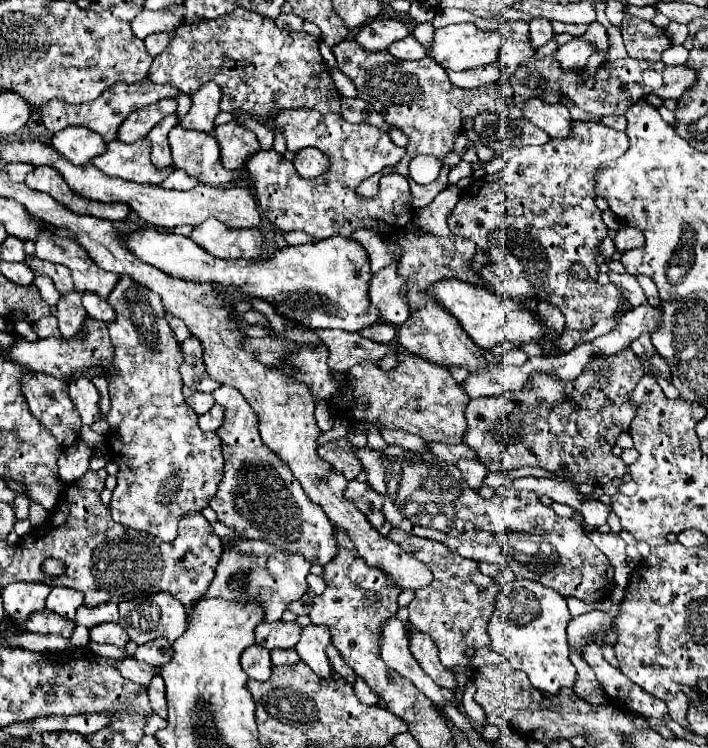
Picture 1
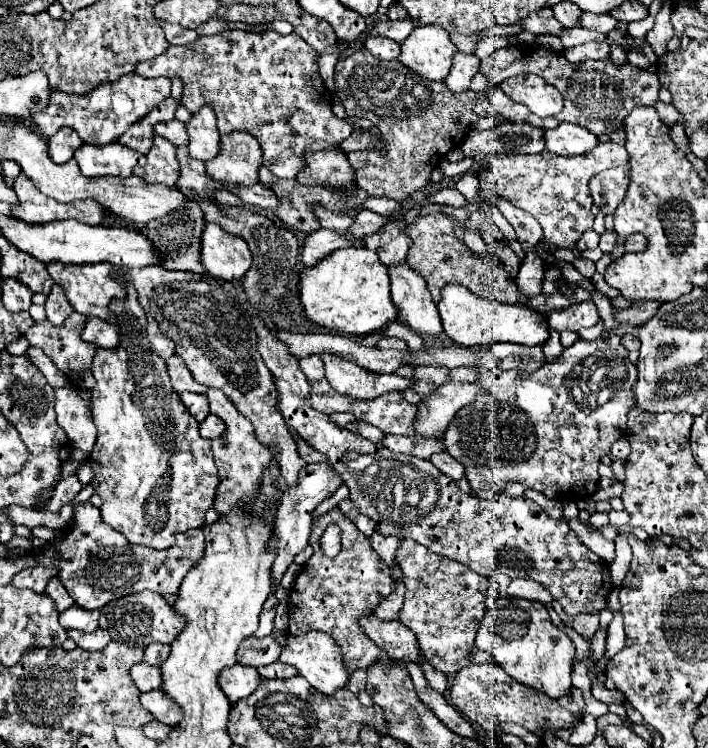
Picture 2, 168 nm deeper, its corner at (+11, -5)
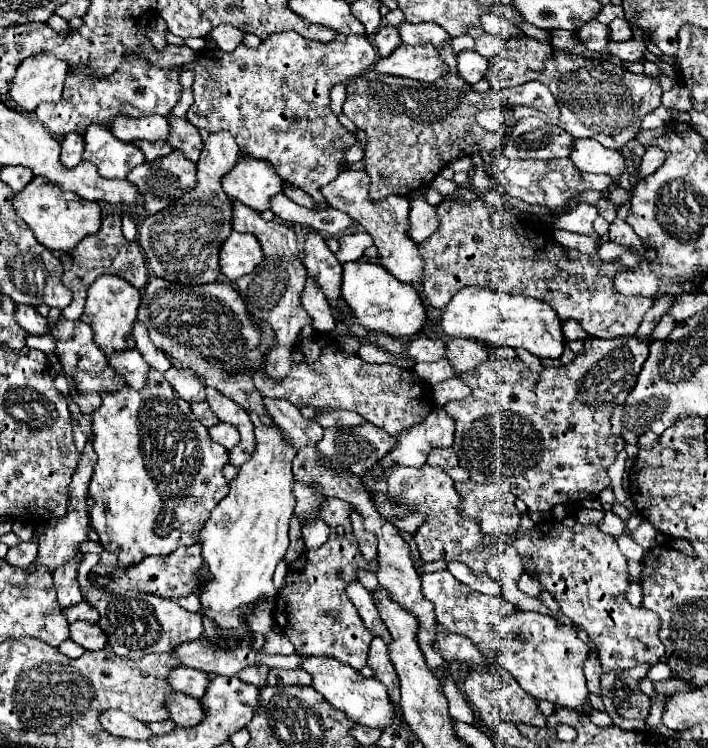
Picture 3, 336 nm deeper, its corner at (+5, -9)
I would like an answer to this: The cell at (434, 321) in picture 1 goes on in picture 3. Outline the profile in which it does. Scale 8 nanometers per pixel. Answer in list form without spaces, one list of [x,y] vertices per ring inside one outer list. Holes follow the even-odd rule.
[[[342,171],[332,183],[328,183],[322,189],[322,195],[326,197],[328,205],[350,215],[354,221],[362,223],[362,227],[372,235],[374,245],[380,251],[380,259],[382,265],[402,283],[422,283],[422,257],[418,253],[416,243],[412,243],[410,235],[408,235],[408,213],[410,213],[410,203],[406,197],[398,197],[398,195],[390,195],[384,199],[384,205],[378,205],[376,201],[370,201],[368,197],[368,187],[370,187],[370,179],[366,171]]]

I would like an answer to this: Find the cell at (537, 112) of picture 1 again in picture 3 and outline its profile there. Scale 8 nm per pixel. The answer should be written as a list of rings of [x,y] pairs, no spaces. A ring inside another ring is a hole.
[[[578,139],[570,157],[574,159],[574,165],[578,165],[582,171],[610,175],[614,187],[620,185],[620,177],[628,169],[622,153],[618,153],[616,149],[606,149],[600,143],[594,143],[594,139]]]

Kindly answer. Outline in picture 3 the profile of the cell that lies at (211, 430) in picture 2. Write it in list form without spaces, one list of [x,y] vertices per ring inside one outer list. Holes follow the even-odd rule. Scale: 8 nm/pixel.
[[[218,423],[218,425],[214,425],[212,429],[208,429],[208,435],[210,435],[212,441],[220,443],[220,445],[226,447],[228,451],[240,441],[240,433],[238,433],[238,429],[236,429],[236,427],[230,427],[230,425],[226,425],[226,423]]]

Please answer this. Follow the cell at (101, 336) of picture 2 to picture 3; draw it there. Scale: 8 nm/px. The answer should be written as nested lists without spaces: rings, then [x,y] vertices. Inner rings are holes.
[[[124,351],[122,355],[106,355],[110,359],[110,365],[126,379],[126,383],[136,389],[142,391],[146,389],[146,377],[150,371],[150,365],[144,361],[144,357],[140,355],[140,351]]]

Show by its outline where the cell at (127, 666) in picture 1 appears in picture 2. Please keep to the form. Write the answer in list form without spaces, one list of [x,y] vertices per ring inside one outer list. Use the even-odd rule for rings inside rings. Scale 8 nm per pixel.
[[[138,663],[130,669],[130,677],[134,681],[134,685],[138,687],[138,691],[150,691],[150,689],[160,689],[160,667],[152,667],[146,663]]]

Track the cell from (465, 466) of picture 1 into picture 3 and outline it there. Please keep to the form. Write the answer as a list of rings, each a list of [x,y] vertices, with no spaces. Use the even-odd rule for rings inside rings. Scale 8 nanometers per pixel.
[[[436,447],[430,455],[428,455],[428,463],[434,467],[456,467],[458,465],[458,457],[454,453],[452,447]]]

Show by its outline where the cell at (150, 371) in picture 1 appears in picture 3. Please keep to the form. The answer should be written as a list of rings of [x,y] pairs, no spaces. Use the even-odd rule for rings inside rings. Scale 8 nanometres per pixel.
[[[150,369],[148,375],[148,389],[146,391],[134,391],[132,387],[128,387],[126,391],[122,391],[122,395],[104,395],[102,405],[98,411],[92,413],[92,431],[94,431],[94,451],[98,455],[98,463],[92,475],[92,483],[90,483],[90,497],[94,499],[94,505],[90,507],[90,525],[96,529],[98,537],[100,537],[100,545],[106,551],[118,551],[118,567],[126,569],[134,563],[140,563],[144,557],[148,555],[170,555],[172,551],[176,551],[182,545],[196,545],[200,543],[200,531],[206,523],[206,519],[210,517],[212,509],[228,495],[230,485],[222,475],[224,465],[228,463],[228,451],[222,449],[218,443],[214,443],[208,435],[208,429],[194,417],[194,413],[190,411],[190,405],[184,399],[176,399],[174,391],[170,387],[170,383],[166,383],[164,375]]]

